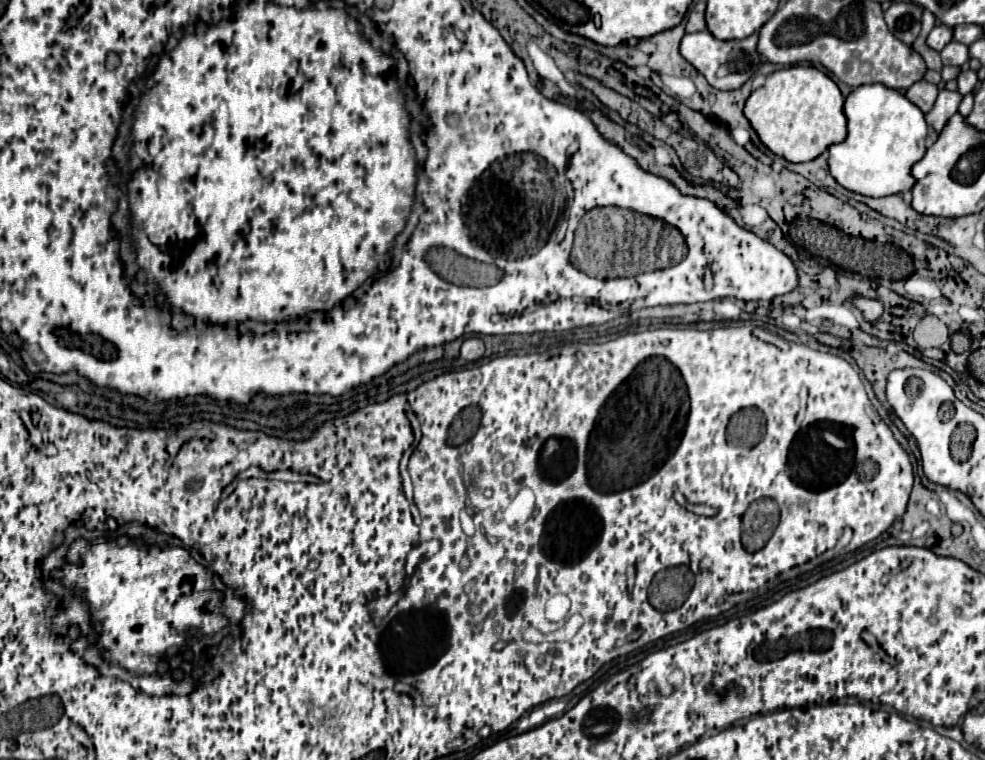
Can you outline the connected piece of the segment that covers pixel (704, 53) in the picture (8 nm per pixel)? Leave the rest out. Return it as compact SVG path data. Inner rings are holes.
M704 30L704 32L686 34L680 44L680 54L700 74L704 74L708 84L714 86L716 90L736 90L744 82L748 82L756 74L758 66L764 62L764 56L758 54L756 44L758 44L758 34L752 34L744 40L718 40L708 30Z

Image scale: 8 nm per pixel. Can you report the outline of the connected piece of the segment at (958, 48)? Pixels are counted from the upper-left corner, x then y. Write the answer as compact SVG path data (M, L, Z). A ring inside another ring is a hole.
M952 40L942 52L942 62L944 66L964 66L968 62L968 46L962 42Z

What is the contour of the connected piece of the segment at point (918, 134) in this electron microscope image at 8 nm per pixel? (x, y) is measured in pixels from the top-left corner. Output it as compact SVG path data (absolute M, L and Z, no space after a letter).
M876 82L854 88L846 98L844 112L848 118L848 138L828 148L830 174L836 182L852 192L874 198L912 190L916 180L910 170L926 154L928 136L928 124L920 108L904 94Z

